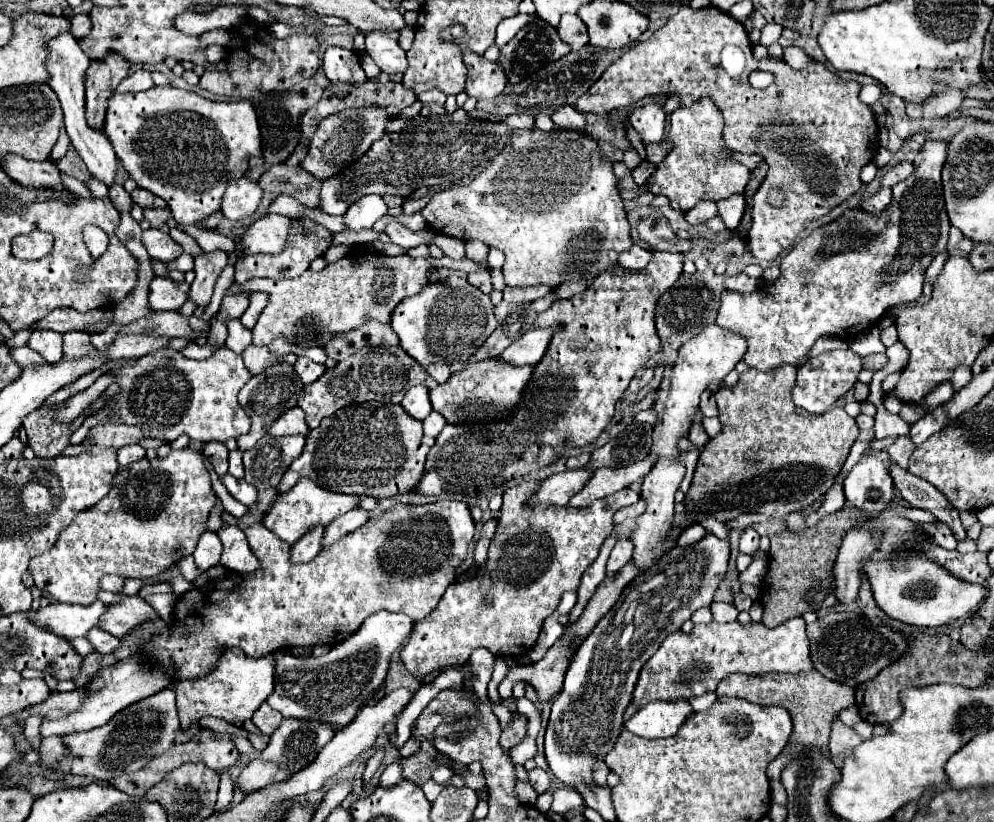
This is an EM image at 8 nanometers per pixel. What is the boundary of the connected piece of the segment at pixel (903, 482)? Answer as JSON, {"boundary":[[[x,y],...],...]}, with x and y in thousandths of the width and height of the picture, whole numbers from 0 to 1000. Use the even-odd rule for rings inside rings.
{"boundary":[[[896,563],[894,575],[896,575],[904,600],[908,602],[910,609],[916,612],[916,617],[937,622],[945,634],[953,636],[959,644],[963,658],[971,656],[971,644],[967,641],[967,634],[963,629],[959,629],[961,617],[955,612],[955,607],[949,600],[945,600],[943,592],[929,585],[927,580],[916,578],[912,571],[906,571],[902,563]]]}

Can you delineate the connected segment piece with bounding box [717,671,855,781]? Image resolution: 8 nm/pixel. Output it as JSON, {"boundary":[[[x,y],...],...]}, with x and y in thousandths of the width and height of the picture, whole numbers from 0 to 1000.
{"boundary":[[[822,816],[802,819],[802,821],[774,819],[768,824],[737,819],[737,821],[731,821],[723,831],[721,845],[723,848],[743,848],[743,850],[752,850],[752,853],[764,855],[764,858],[786,858],[794,865],[794,870],[798,875],[798,892],[794,897],[792,909],[786,914],[786,918],[772,933],[772,945],[776,950],[784,950],[788,933],[794,931],[794,926],[798,921],[802,921],[802,916],[806,916],[810,909],[822,909],[822,911],[828,911],[828,916],[834,916],[832,904],[834,904],[834,889],[836,889],[836,880],[838,880],[840,870],[846,863],[852,863],[860,855],[860,841],[856,836],[846,833],[842,828],[834,828]]]}

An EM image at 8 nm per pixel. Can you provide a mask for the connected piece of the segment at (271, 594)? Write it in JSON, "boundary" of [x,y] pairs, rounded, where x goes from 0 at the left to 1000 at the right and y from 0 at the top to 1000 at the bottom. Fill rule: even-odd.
{"boundary":[[[440,609],[434,614],[399,614],[383,629],[373,629],[365,641],[341,656],[341,661],[325,668],[315,682],[307,690],[295,690],[291,682],[291,663],[279,651],[275,651],[263,636],[253,639],[246,651],[255,668],[255,673],[265,685],[265,692],[242,700],[242,697],[228,697],[222,704],[210,707],[206,714],[190,719],[182,726],[180,736],[176,738],[178,755],[170,760],[172,773],[154,775],[152,787],[146,797],[154,797],[162,804],[164,811],[176,811],[174,824],[180,828],[184,826],[198,826],[206,824],[210,816],[216,814],[220,802],[220,792],[228,787],[240,787],[251,799],[265,799],[281,790],[291,787],[315,787],[315,785],[339,785],[349,777],[359,763],[375,746],[389,741],[393,746],[407,746],[415,755],[428,753],[434,741],[442,734],[448,717],[458,704],[458,692],[468,682],[472,661],[476,656],[476,629],[472,617],[466,609]],[[383,714],[389,714],[391,721],[385,721]],[[198,729],[206,729],[206,751],[204,741],[198,738]],[[180,760],[190,765],[190,775],[180,770]]]}

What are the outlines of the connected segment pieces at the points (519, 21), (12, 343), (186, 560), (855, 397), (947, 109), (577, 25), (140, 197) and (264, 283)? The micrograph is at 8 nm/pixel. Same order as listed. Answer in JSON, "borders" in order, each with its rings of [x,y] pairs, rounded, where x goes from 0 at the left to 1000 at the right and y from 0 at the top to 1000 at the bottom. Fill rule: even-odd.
{"borders":[[[[522,16],[522,18],[518,18],[518,21],[512,21],[512,23],[504,26],[504,28],[500,30],[498,55],[500,55],[500,57],[510,55],[510,52],[520,43],[520,38],[522,38],[524,33],[528,33],[528,28],[536,28],[536,26],[542,26],[542,21],[540,21],[538,16],[536,16],[536,18],[526,18],[526,16]]],[[[33,395],[27,398],[27,400],[23,400],[23,403],[19,403],[19,405],[15,405],[15,408],[9,410],[5,417],[7,417],[11,425],[13,425],[13,422],[21,422],[21,420],[27,417],[27,410],[31,408],[31,403],[33,403]]],[[[193,675],[185,678],[178,687],[180,687],[184,702],[186,702],[190,709],[194,709],[194,707],[200,702],[200,692],[198,692]]],[[[860,466],[860,471],[858,471],[852,481],[848,481],[846,485],[840,488],[840,495],[848,495],[848,493],[852,493],[852,490],[856,490],[856,488],[870,488],[872,481],[874,481],[874,468],[870,468],[870,466]]],[[[955,108],[953,113],[945,118],[935,118],[927,128],[923,125],[912,125],[912,140],[916,145],[947,145],[957,137],[961,137],[969,123],[969,111]]],[[[580,18],[564,21],[560,40],[562,40],[564,50],[574,55],[574,60],[585,60],[585,57],[589,57],[593,52],[593,43],[591,43],[589,28]]],[[[138,227],[138,230],[132,235],[132,240],[134,240],[134,245],[136,245],[142,254],[158,254],[158,252],[168,252],[168,247],[166,247],[162,240],[158,240],[158,237],[150,235],[148,230],[142,230],[142,227]]],[[[359,308],[359,310],[349,310],[333,322],[329,322],[325,330],[317,332],[309,327],[303,337],[297,339],[285,339],[285,342],[275,342],[275,339],[253,339],[245,345],[234,345],[227,359],[234,359],[241,354],[267,355],[271,359],[271,371],[263,381],[257,400],[255,400],[255,415],[257,420],[271,420],[279,410],[287,410],[289,415],[297,415],[297,420],[307,420],[307,422],[325,422],[331,410],[337,410],[339,405],[347,405],[351,400],[359,400],[367,391],[383,391],[391,393],[393,381],[399,373],[401,366],[405,366],[411,359],[420,359],[432,342],[430,342],[430,327],[434,327],[436,318],[434,315],[415,315],[411,310],[381,310],[381,308]]]]}

